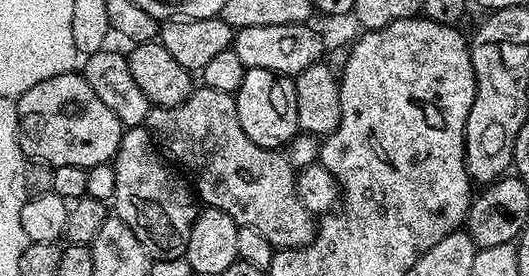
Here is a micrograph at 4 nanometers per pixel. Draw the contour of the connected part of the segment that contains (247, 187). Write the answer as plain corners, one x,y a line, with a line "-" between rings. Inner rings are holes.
198,87
184,103
176,107
151,108
144,124
154,136
159,150
192,178
193,188
203,206
224,211
224,215
232,215
239,227
256,227
256,231
260,231
260,235
264,235
264,239
268,239
275,250
299,249
313,241
316,221
296,195
296,170
288,163
285,152
260,147
252,143
248,135
244,135
244,127
240,127
240,115
236,115
234,94

